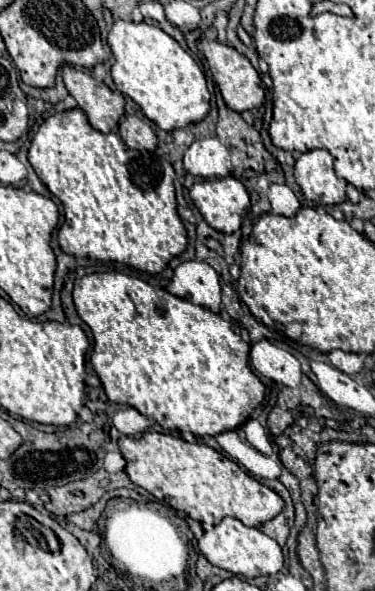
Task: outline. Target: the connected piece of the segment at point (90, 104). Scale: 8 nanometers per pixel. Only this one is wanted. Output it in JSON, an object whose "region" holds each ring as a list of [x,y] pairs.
{"region":[[[70,64],[62,66],[62,78],[64,78],[64,86],[70,92],[70,96],[74,96],[78,106],[86,112],[88,122],[90,122],[92,128],[96,128],[96,130],[100,130],[104,134],[118,130],[118,122],[124,116],[124,96],[122,94],[112,92],[104,82],[96,82],[92,74],[88,74],[84,70],[78,70],[78,68],[70,66]]]}

